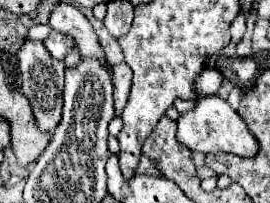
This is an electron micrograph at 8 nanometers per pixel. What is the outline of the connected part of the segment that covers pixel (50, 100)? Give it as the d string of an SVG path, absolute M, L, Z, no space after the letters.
M27 41L19 49L17 59L19 59L19 69L21 69L21 79L23 79L23 95L29 99L29 103L33 107L35 125L43 133L53 133L57 123L61 121L65 65L63 65L63 61L55 61L41 41Z

